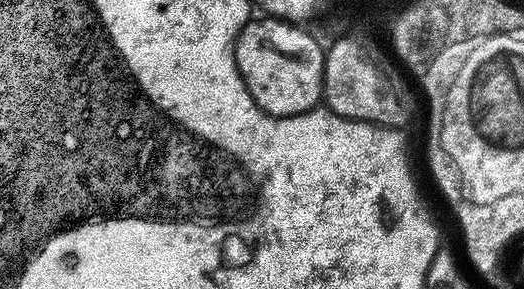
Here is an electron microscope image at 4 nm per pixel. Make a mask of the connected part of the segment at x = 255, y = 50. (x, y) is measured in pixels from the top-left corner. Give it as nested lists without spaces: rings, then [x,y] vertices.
[[[258,19],[252,20],[243,28],[242,33],[239,35],[238,41],[235,42],[235,62],[239,68],[239,74],[243,76],[243,80],[247,83],[247,90],[251,93],[252,99],[259,104],[259,108],[264,113],[268,113],[271,117],[296,117],[298,113],[309,113],[316,108],[315,105],[325,93],[325,49],[324,46],[319,46],[309,34],[306,33],[306,28],[300,27],[295,23],[288,23],[278,19],[263,19],[267,21],[258,21]]]

